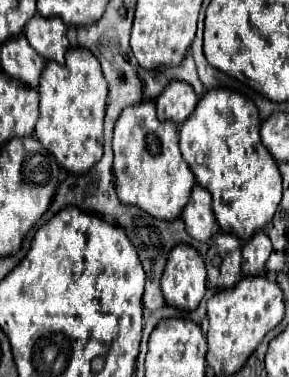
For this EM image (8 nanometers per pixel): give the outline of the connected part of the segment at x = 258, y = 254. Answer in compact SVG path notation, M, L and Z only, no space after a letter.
M260 231L242 247L242 273L244 275L262 275L264 265L272 253L270 239Z

